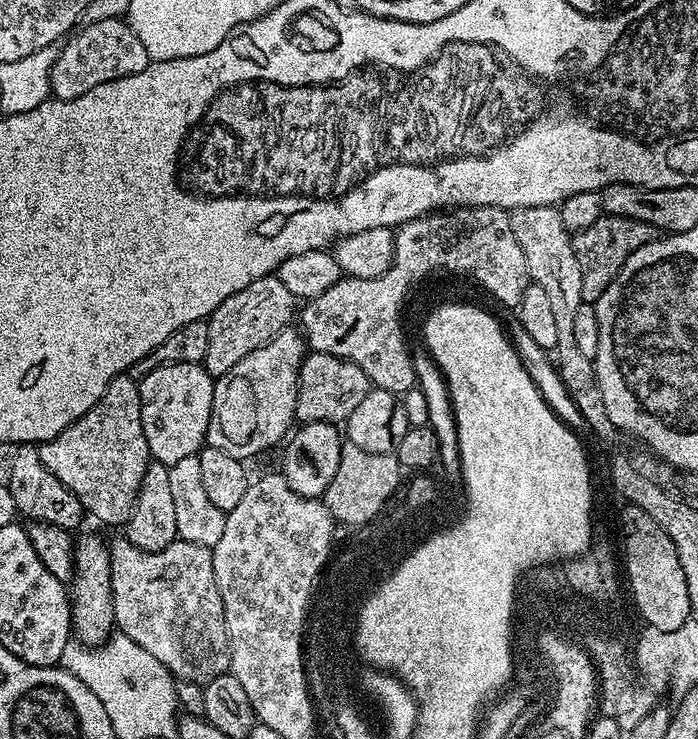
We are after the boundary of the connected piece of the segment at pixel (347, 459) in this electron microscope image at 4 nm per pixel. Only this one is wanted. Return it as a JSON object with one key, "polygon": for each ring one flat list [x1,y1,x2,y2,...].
{"polygon":[[344,442,342,443,342,454,338,458,338,471,334,474,334,482,330,482,322,499,330,510,333,521,341,525,346,526,351,521,367,520,368,516,376,512,376,508,385,507,381,501,386,495,393,497,397,495,401,487,400,475,402,475,402,469,393,453,370,454,362,450,362,446]]}

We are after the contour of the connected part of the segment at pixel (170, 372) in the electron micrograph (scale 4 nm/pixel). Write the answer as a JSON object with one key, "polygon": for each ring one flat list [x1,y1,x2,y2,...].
{"polygon":[[163,364,158,370,150,370,138,381,140,405,142,406,142,430,146,434,149,457,157,464,173,464,181,458,197,455,205,447,208,427,214,406,214,386,216,381,203,364]]}

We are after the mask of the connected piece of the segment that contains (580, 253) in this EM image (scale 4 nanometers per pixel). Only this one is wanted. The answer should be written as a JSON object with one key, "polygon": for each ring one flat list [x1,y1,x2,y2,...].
{"polygon":[[607,214,600,216,598,222,593,222,587,230,575,233,572,238,574,254,578,258,578,270,582,270,581,301,586,304,598,302,602,294,606,294,606,286,614,282,618,270,642,246,658,239,658,229,646,222,638,222,634,218,618,218]]}

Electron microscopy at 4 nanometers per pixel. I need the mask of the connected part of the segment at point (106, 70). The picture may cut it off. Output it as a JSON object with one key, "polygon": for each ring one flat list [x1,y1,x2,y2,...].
{"polygon":[[106,18,85,23,63,41,62,47,57,51,50,74,51,95,58,100,78,98,94,90,94,86,102,86,111,80,141,72,150,63,142,42,138,42,134,30,124,18]]}

